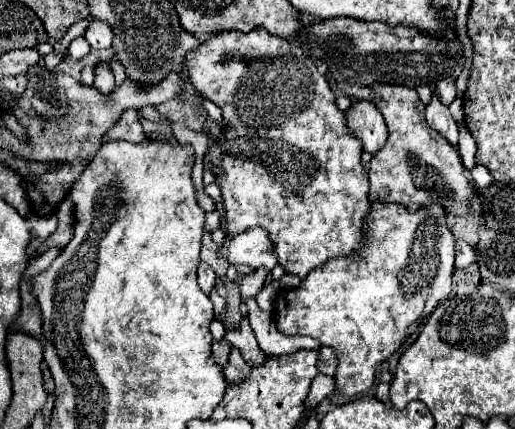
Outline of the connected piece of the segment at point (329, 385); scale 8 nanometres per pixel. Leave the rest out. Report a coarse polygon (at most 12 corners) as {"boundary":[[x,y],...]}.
{"boundary":[[317,375],[305,401],[315,409],[327,395],[335,391],[333,377]]}

